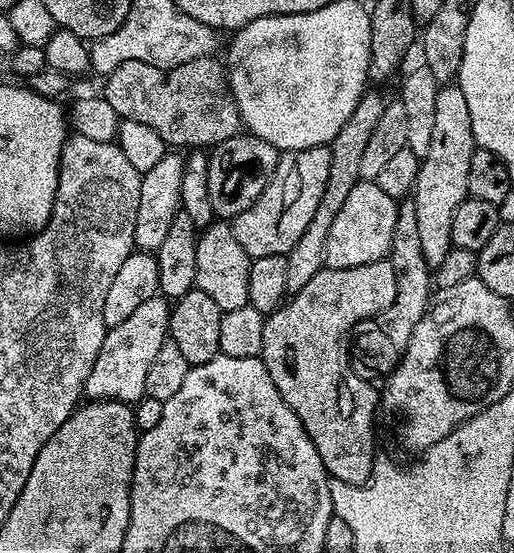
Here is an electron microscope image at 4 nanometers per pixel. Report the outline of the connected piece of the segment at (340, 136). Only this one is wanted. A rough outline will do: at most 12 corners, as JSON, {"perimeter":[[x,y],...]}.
{"perimeter":[[364,91],[329,145],[329,182],[286,254],[288,297],[325,267],[329,226],[357,186],[388,97]]}

